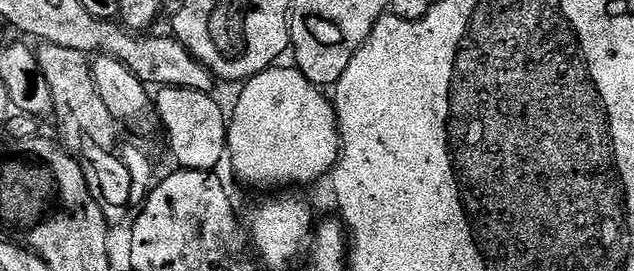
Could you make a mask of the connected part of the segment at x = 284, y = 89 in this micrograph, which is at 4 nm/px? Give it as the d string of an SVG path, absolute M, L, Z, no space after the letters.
M273 65L258 73L239 88L236 108L228 119L227 158L232 159L232 171L244 183L252 187L280 187L276 189L300 189L303 183L316 183L327 176L340 162L340 126L331 98L302 74L295 66Z

